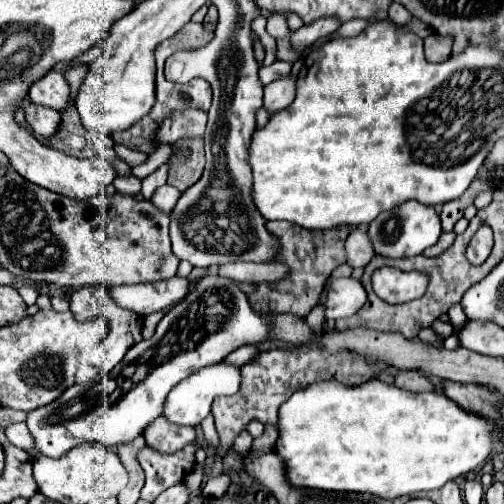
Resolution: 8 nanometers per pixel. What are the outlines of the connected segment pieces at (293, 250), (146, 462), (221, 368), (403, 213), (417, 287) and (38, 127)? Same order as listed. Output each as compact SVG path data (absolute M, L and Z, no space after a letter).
M268 222L268 230L282 244L282 252L276 262L290 266L290 274L286 280L280 280L276 284L256 284L256 292L250 294L250 304L256 312L260 310L260 314L276 316L282 312L306 318L308 312L318 304L326 278L336 266L346 262L344 240L350 234L350 226L338 226L332 230L302 230L288 222Z
M192 442L192 444L186 444L178 452L162 454L162 452L156 452L154 448L144 446L138 452L138 462L146 476L140 498L154 502L158 498L158 494L162 494L172 484L180 482L194 468L194 464L196 464L194 452L198 448L200 448L200 444Z
M218 362L218 364L204 366L204 368L200 368L200 372L194 372L192 376L188 376L180 384L176 384L176 388L170 390L166 406L164 406L164 416L174 424L198 426L210 414L214 396L232 396L234 392L240 390L240 380L242 380L240 366L236 366L236 364Z
M406 202L392 212L382 212L374 222L368 224L368 236L376 254L386 258L410 258L422 254L428 246L436 244L442 232L440 216L436 208L424 206L420 202Z
M378 268L372 274L372 288L378 298L388 304L404 304L424 296L428 286L428 276L422 272L402 272L398 268Z
M28 104L26 106L26 122L30 124L32 132L44 140L56 136L60 128L60 114L52 108L38 106L38 104Z

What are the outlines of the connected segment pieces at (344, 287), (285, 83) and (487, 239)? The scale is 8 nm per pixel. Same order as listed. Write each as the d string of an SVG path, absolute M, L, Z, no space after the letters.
M338 278L332 282L326 300L326 318L346 318L356 314L366 302L366 290L360 280Z
M284 76L274 84L264 86L264 108L268 110L268 114L272 116L288 108L294 100L294 92L296 92L296 82L290 76Z
M482 226L476 234L474 234L474 238L472 238L472 242L470 242L470 246L468 246L468 250L466 250L466 258L470 260L470 264L482 264L488 256L490 256L490 250L492 250L492 230L488 228L488 226Z

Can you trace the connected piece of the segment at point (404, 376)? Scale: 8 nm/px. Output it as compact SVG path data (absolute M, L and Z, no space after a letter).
M416 370L400 372L400 374L396 376L396 386L404 388L404 390L422 390L422 392L432 392L432 390L436 390L434 384L430 382L430 378L422 376L422 374L416 372Z

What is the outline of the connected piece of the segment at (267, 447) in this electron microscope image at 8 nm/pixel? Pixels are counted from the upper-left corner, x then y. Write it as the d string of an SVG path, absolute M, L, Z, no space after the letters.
M264 426L264 434L260 438L254 440L252 444L252 452L254 454L262 454L262 452L272 452L274 444L278 438L278 430L274 426Z

